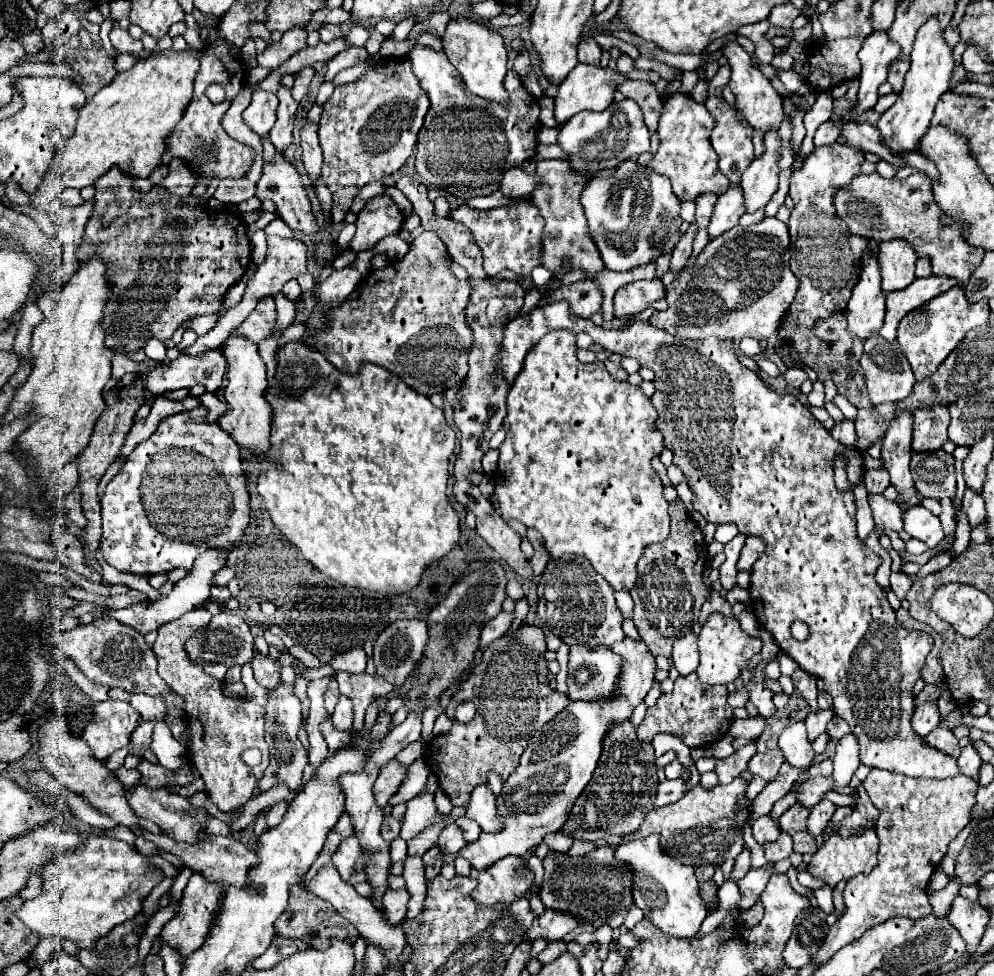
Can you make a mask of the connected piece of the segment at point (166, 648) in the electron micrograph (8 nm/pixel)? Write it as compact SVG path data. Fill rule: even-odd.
M198 607L188 611L180 619L162 625L158 629L158 639L152 651L158 659L160 677L172 687L172 691L184 695L184 713L188 715L188 723L192 729L190 761L204 779L206 791L216 807L222 811L232 811L254 797L256 785L268 767L268 745L264 741L264 709L250 699L224 697L222 683L206 675L200 665L188 661L184 643L188 641L188 635L192 635L192 631L206 627L210 623L210 617L212 615L204 607ZM252 747L262 751L262 763L256 767L248 767L240 759L242 751Z

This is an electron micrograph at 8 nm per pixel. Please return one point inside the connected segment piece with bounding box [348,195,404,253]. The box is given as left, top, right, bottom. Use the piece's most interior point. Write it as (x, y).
(380, 217)

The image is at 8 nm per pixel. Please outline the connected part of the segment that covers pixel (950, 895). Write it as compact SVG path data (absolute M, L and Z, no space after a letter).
M952 881L952 883L948 883L944 889L936 891L934 895L930 895L930 905L932 905L936 917L944 917L944 915L948 915L950 905L952 905L954 897L958 895L958 889L960 889L960 883Z

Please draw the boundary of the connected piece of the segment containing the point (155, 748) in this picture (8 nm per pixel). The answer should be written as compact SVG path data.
M155 721L154 735L148 745L148 751L152 751L158 763L166 765L168 769L180 769L178 765L188 763L188 755L184 755L186 747L174 739L170 727L164 721Z

